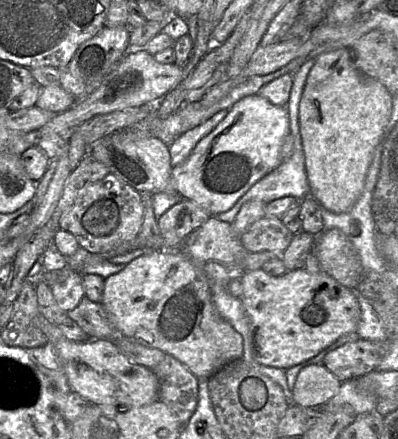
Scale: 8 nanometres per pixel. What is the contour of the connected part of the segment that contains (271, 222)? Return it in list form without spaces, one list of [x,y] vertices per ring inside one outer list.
[[[264,215],[247,228],[240,242],[248,252],[271,251],[282,255],[293,235],[281,218]]]

